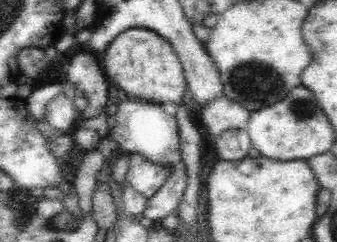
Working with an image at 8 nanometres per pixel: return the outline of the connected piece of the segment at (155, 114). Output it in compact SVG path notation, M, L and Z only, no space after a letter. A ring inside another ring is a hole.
M131 97L126 102L116 105L118 106L115 115L117 124L110 138L119 144L121 150L162 165L174 165L180 161L178 124L174 116L166 115L162 105Z

